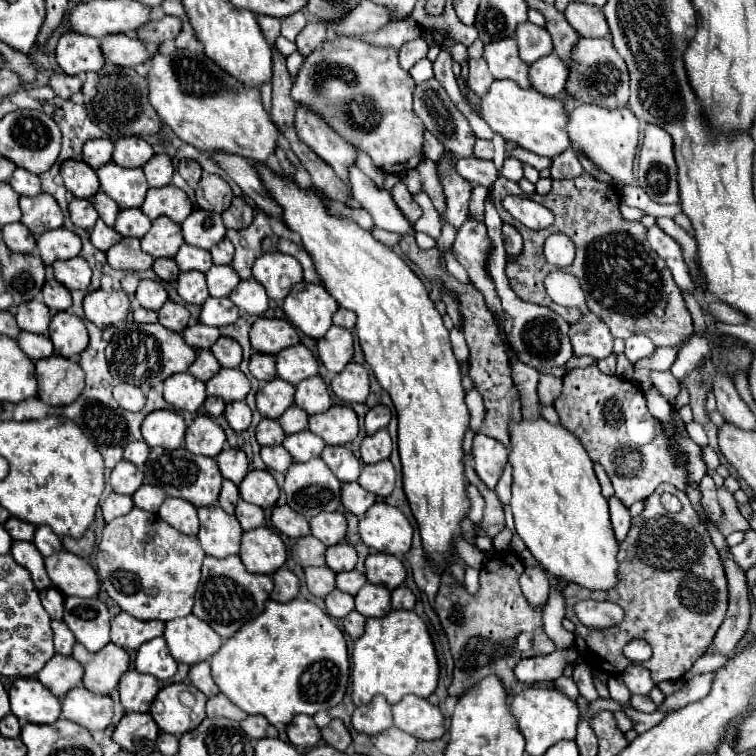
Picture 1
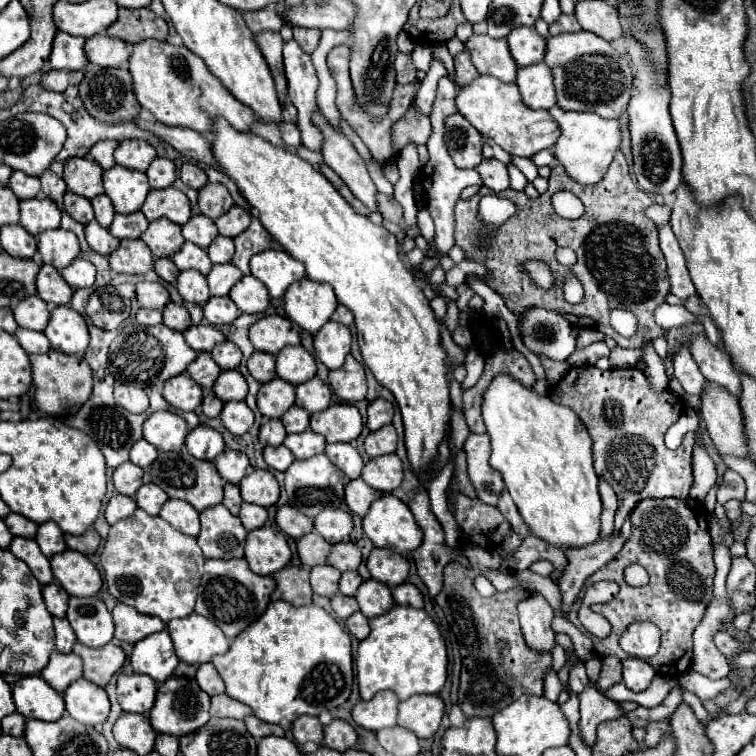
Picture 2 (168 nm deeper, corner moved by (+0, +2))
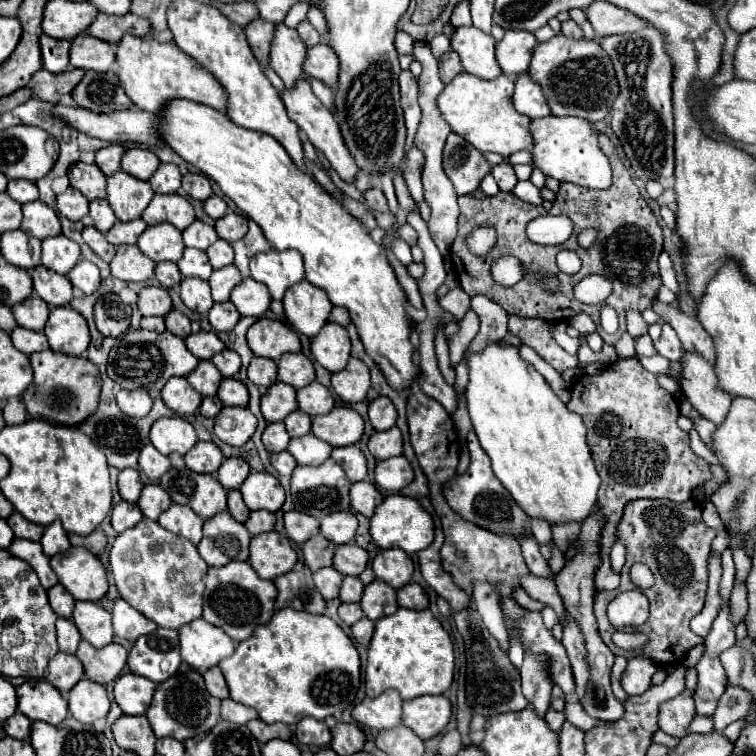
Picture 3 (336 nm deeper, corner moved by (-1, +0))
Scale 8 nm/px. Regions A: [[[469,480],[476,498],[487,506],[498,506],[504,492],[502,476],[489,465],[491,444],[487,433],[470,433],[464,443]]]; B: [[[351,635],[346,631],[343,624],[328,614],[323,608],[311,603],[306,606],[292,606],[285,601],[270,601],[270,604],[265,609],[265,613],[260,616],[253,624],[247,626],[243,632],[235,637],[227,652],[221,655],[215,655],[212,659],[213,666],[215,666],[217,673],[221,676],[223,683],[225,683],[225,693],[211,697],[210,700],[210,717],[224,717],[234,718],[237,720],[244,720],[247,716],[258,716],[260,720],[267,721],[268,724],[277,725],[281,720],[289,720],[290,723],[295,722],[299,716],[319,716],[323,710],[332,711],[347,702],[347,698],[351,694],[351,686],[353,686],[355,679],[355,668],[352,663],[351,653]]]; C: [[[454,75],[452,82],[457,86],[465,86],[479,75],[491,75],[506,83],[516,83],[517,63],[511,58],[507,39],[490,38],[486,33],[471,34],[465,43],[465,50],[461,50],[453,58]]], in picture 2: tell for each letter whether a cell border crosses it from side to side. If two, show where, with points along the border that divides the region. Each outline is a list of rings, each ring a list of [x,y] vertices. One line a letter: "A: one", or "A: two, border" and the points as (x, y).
A: one
B: two, border (225, 693), (246, 704), (252, 714)
C: two, border (465, 49), (468, 51), (470, 61), (480, 74)

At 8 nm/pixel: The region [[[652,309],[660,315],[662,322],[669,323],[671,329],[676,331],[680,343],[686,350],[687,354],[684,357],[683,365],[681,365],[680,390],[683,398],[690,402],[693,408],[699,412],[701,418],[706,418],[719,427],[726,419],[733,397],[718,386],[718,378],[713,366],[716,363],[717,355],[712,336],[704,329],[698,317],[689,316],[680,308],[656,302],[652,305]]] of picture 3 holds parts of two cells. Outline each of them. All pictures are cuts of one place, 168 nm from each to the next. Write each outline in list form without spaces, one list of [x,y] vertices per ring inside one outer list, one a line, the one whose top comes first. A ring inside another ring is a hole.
[[[662,302],[654,303],[652,309],[660,315],[662,322],[669,323],[671,329],[676,331],[686,353],[698,354],[711,364],[716,363],[716,348],[712,336],[704,329],[698,317],[689,316],[682,309]]]
[[[687,353],[681,365],[681,391],[683,398],[695,408],[701,418],[723,424],[733,397],[718,386],[718,378],[711,362],[698,354]]]

